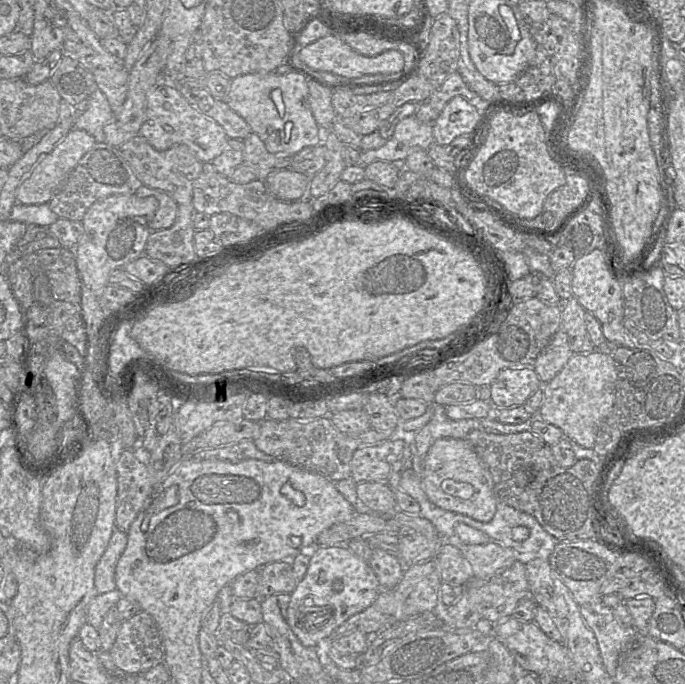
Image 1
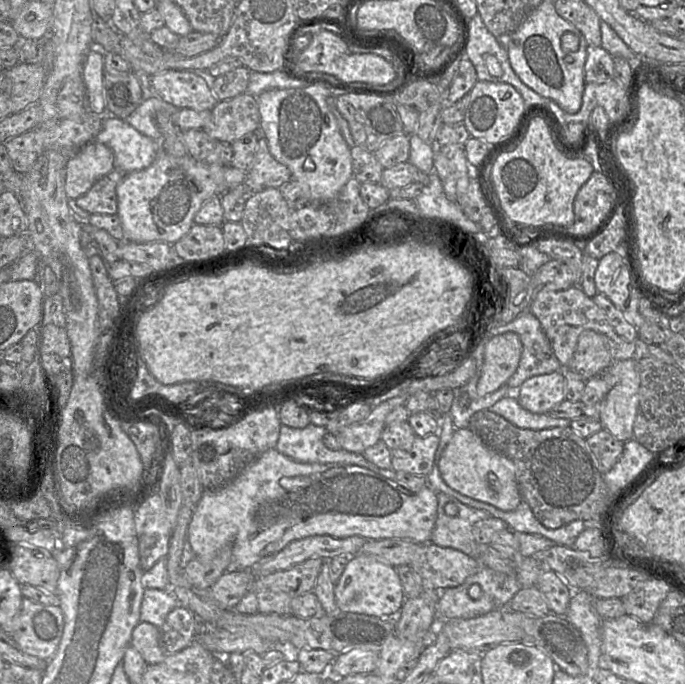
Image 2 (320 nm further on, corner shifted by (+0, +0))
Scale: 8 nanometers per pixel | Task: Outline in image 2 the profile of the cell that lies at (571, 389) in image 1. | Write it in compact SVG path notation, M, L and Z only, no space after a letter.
M633 359L614 361L606 370L617 377L617 383L599 404L599 422L617 440L627 442L633 439L633 425L639 406L640 375L637 361Z

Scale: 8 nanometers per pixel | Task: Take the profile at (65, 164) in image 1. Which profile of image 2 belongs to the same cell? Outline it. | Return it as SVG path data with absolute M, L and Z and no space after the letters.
M93 140L66 163L65 192L75 201L92 185L114 169L114 155L109 147Z

